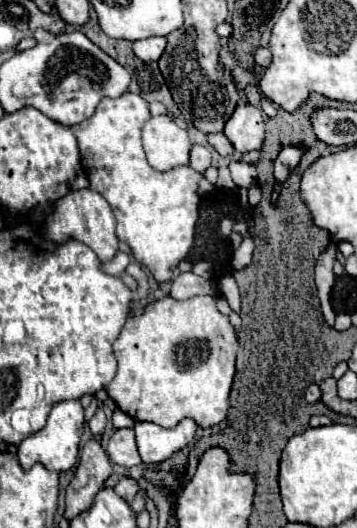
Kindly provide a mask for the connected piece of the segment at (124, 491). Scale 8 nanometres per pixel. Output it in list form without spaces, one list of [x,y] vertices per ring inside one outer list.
[[[122,478],[122,480],[114,486],[114,492],[116,492],[122,500],[126,500],[128,504],[132,504],[132,500],[134,500],[134,496],[136,496],[136,492],[138,492],[138,484],[136,484],[136,480],[132,480],[132,478]]]

